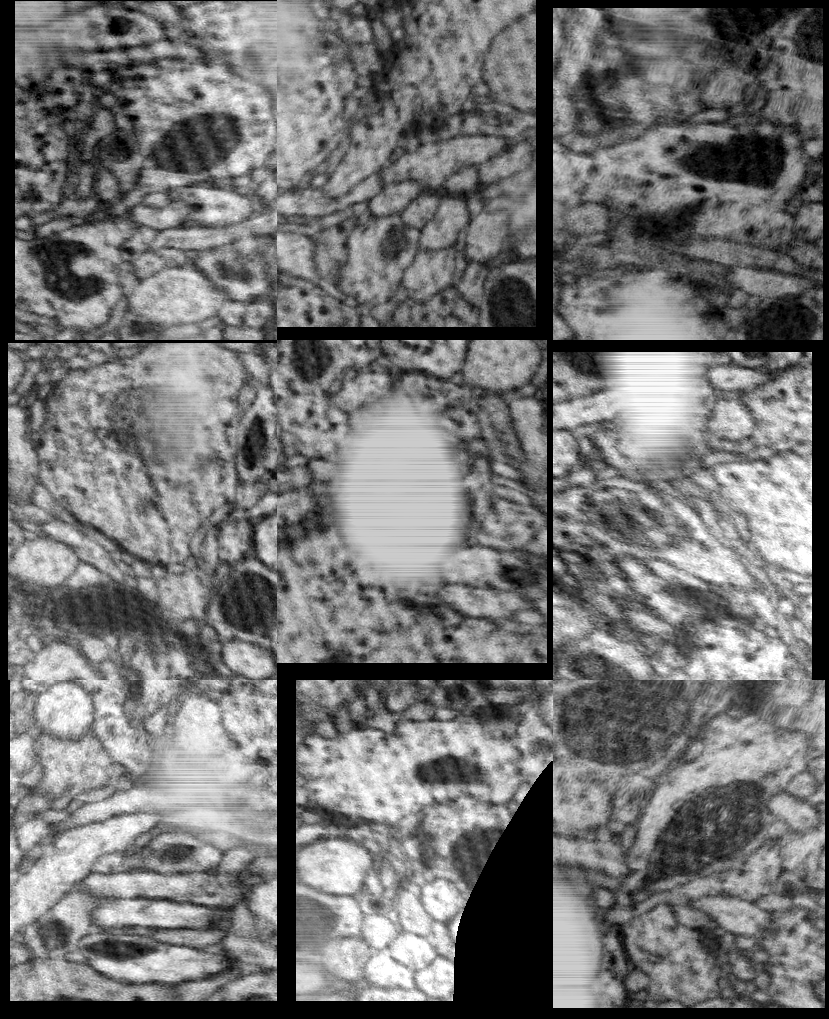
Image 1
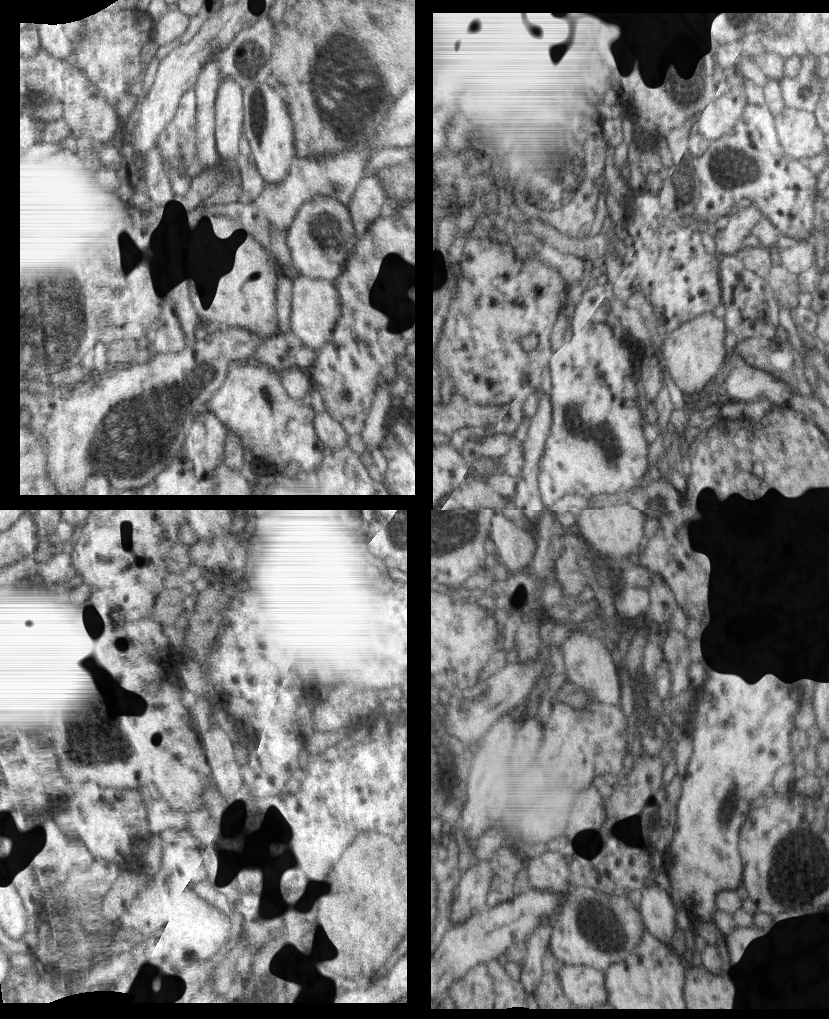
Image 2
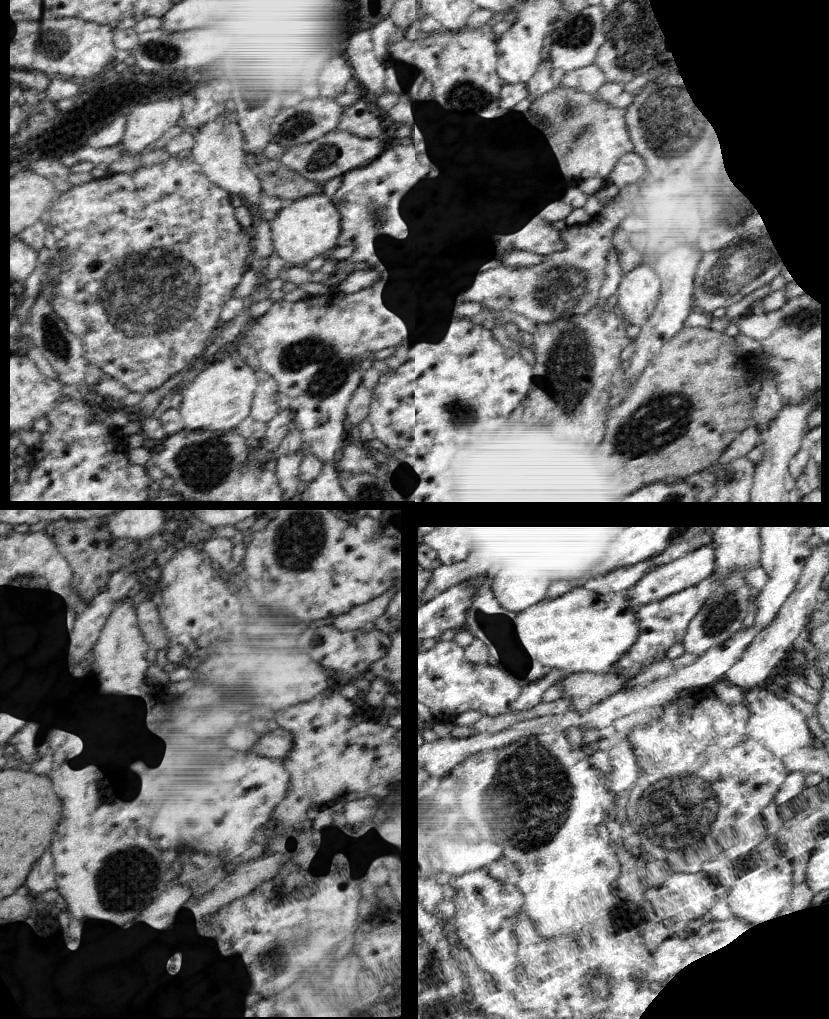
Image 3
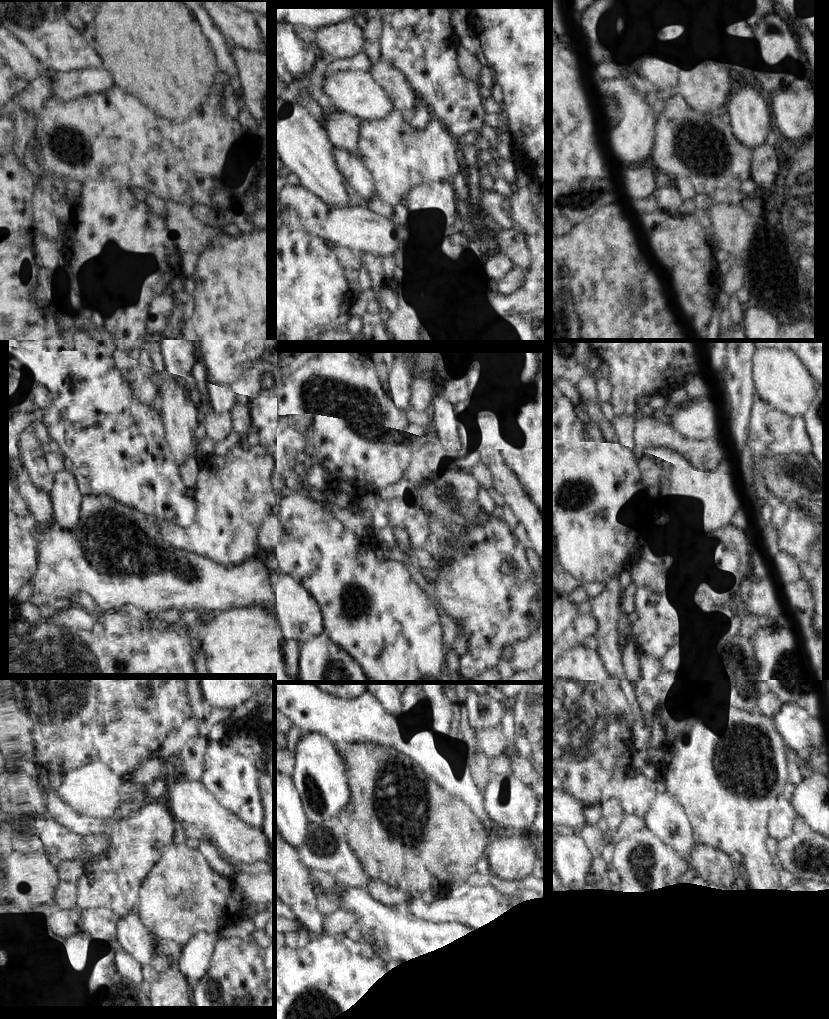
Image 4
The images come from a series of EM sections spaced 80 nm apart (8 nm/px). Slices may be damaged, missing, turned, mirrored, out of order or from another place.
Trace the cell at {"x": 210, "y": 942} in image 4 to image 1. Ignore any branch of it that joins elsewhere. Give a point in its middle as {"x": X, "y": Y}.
{"x": 19, "y": 751}

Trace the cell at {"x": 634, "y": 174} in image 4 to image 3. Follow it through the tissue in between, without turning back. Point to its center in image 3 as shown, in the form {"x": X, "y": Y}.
{"x": 19, "y": 261}

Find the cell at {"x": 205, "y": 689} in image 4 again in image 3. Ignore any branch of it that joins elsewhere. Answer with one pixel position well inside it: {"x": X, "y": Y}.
{"x": 585, "y": 633}

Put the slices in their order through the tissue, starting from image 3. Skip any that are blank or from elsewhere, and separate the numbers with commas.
3, 1, 2, 4

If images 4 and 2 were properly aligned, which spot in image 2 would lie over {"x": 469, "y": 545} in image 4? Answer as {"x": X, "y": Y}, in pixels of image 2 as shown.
{"x": 498, "y": 374}

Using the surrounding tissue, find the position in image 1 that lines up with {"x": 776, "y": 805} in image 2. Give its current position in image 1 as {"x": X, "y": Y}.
{"x": 432, "y": 823}

